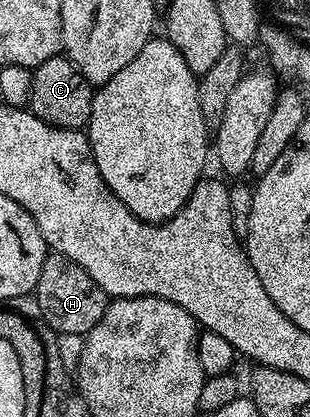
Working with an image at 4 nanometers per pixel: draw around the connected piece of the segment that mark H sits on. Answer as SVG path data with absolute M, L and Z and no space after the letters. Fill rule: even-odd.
M50 254L42 262L42 274L38 274L34 299L45 322L53 328L49 328L53 333L79 337L83 337L100 321L110 303L98 282L94 282L82 266L59 254Z

